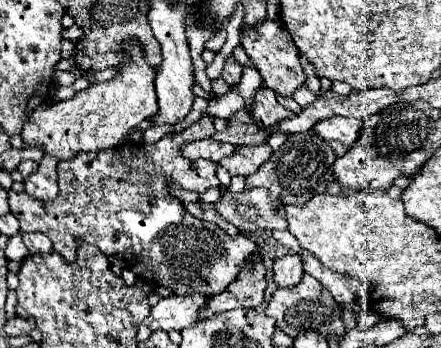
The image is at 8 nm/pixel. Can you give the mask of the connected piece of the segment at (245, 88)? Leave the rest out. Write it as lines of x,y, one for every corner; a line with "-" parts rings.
254,67
243,68
243,73
239,83
235,86
239,88
239,93
245,100
245,108
248,112
253,106
253,94
262,85
263,81
258,70

